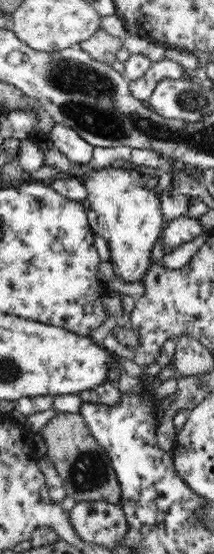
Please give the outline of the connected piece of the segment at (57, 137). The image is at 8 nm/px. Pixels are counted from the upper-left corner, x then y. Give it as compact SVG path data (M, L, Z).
M56 123L49 138L58 150L68 157L68 160L78 164L88 164L92 160L95 146L86 142L72 128Z

